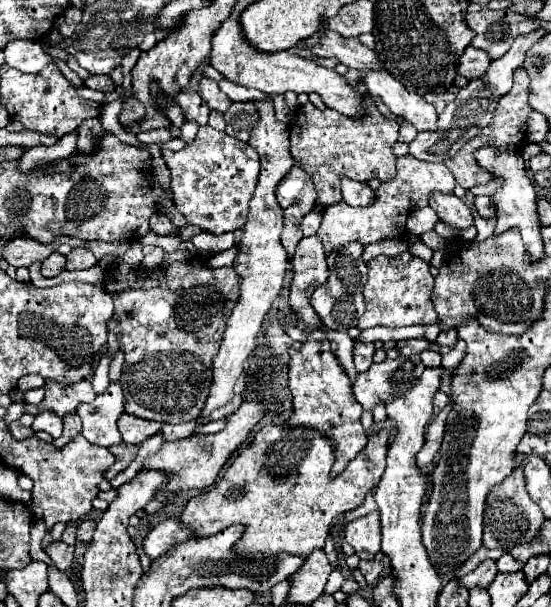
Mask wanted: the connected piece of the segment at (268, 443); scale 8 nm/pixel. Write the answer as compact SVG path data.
M269 424L233 458L215 486L187 502L179 520L191 526L197 538L213 536L233 524L243 524L245 534L235 546L241 554L311 554L315 548L325 546L331 520L361 506L365 496L379 484L387 450L389 430L377 428L369 436L365 450L349 462L341 476L333 478L333 446L329 446L329 438L321 438L315 430L305 430L305 426Z

